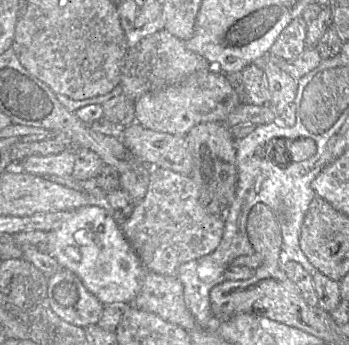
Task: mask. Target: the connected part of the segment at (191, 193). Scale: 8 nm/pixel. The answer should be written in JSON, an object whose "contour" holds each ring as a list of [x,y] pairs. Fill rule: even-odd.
{"contour":[[[150,167],[146,195],[142,201],[134,204],[131,216],[124,218],[120,213],[115,212],[116,223],[146,271],[166,276],[178,276],[178,270],[182,264],[212,253],[220,244],[224,232],[224,221],[204,210],[199,202],[199,190],[191,175],[160,167]]]}

